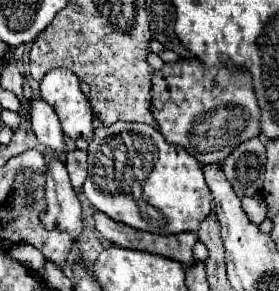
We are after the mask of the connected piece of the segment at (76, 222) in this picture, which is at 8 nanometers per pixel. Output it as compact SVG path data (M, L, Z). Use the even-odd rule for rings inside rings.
M52 158L46 166L46 202L48 210L40 214L42 224L46 228L62 228L70 232L74 238L82 232L82 212L80 200L70 184L64 162Z

